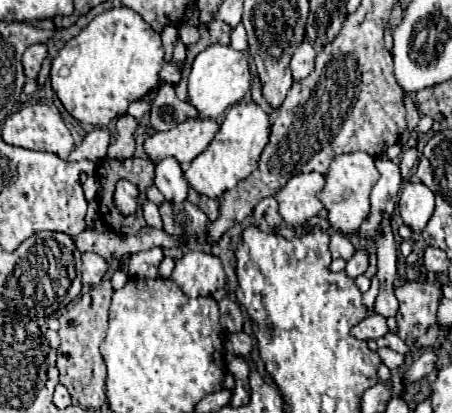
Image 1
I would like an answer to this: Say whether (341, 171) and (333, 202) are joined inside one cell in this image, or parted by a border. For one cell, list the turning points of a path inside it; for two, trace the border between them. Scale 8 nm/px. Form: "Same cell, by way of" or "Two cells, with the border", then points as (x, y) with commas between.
Same cell, by way of (334, 186)

